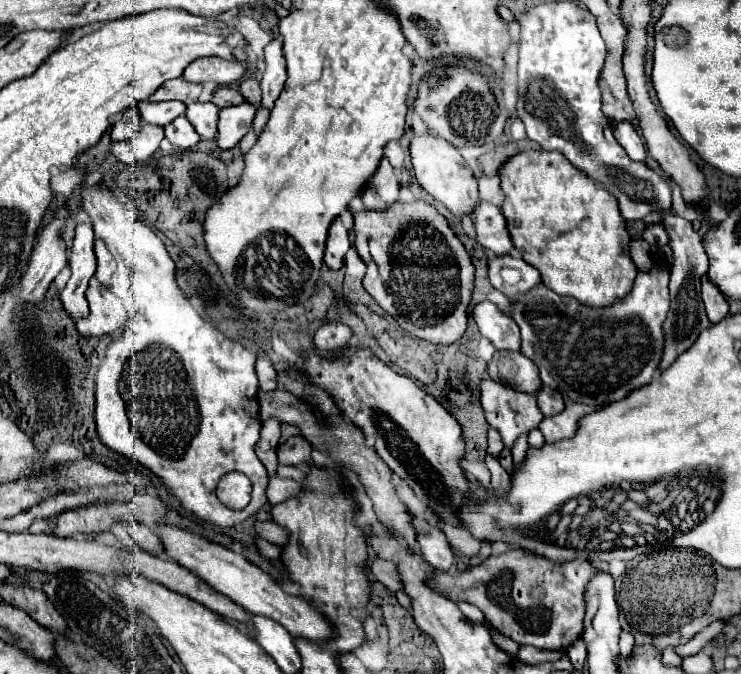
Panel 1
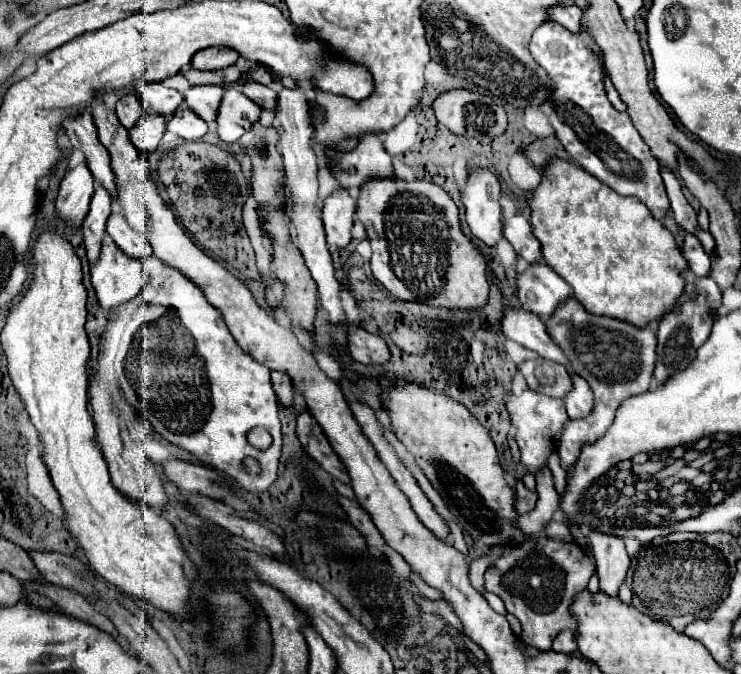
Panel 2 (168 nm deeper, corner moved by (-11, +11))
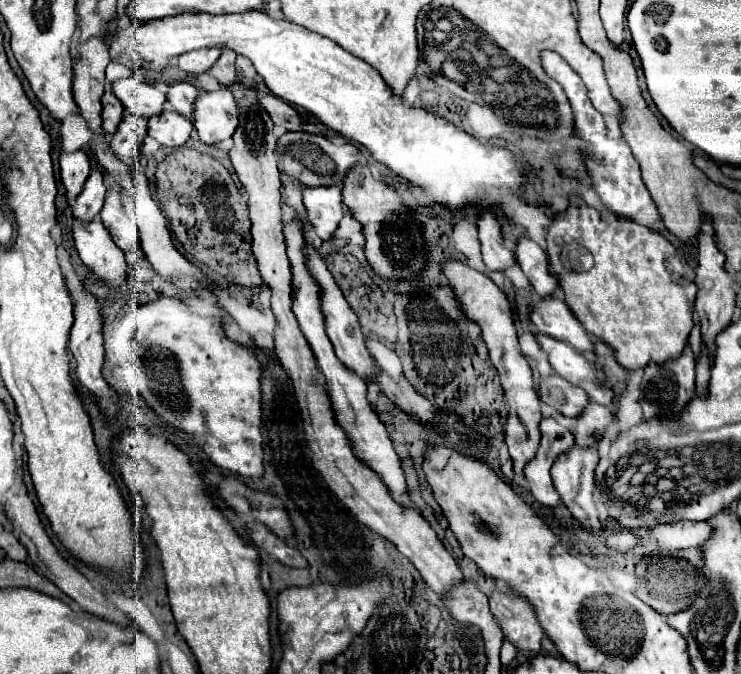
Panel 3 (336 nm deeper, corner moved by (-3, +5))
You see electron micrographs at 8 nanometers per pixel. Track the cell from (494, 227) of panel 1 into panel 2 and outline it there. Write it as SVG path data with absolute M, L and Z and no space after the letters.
M515 215L515 217L507 219L503 233L505 233L505 239L515 247L517 255L521 255L529 265L535 265L535 263L543 261L541 243L533 235L531 223L529 223L527 217Z

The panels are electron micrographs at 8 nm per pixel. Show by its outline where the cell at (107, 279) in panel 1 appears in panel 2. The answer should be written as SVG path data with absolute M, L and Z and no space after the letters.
M111 213L109 215L109 221L107 221L107 233L111 235L111 239L119 245L119 249L123 253L127 253L129 257L135 257L135 259L143 259L143 257L149 257L151 255L151 245L149 241L141 235L141 233L135 233L125 217L121 213Z

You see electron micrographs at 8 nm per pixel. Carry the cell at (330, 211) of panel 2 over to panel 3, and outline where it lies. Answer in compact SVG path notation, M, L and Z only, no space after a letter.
M305 187L303 203L307 209L307 221L311 223L313 231L323 241L333 239L333 233L343 217L341 187Z

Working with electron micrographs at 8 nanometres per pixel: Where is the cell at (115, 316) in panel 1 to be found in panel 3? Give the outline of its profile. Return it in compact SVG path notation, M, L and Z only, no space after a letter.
M101 219L73 223L73 239L81 261L109 287L117 289L127 281L125 253L113 243Z

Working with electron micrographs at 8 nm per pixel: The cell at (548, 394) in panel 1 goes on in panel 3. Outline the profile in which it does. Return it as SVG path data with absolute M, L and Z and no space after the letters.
M589 401L587 407L575 417L573 425L573 435L575 443L579 445L591 445L591 439L601 435L603 429L613 421L613 413L609 407L603 407L595 401Z

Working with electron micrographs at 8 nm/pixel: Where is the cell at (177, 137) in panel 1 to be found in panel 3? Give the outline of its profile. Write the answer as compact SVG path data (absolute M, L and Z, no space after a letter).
M163 109L161 115L149 119L149 135L165 147L181 147L187 143L193 123L173 109Z

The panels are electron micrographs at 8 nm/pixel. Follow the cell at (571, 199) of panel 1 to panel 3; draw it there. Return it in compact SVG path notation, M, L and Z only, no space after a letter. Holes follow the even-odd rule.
M571 195L567 209L557 213L553 223L549 225L545 241L551 273L559 279L559 289L563 291L567 305L587 329L587 333L599 337L615 349L617 361L623 367L639 369L645 367L649 361L663 363L665 359L677 357L683 351L693 327L693 303L697 293L697 285L693 283L695 271L677 251L677 247L661 233L643 227L631 219L619 217L609 209L599 211L595 207L589 207L583 197ZM675 259L681 263L683 273L671 271L671 261Z

